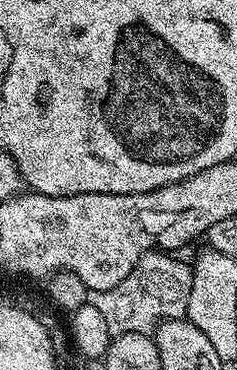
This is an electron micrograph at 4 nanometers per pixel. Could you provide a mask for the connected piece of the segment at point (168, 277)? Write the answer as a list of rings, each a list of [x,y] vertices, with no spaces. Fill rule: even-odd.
[[[150,250],[137,261],[136,267],[114,288],[87,292],[87,304],[96,308],[106,320],[111,336],[131,331],[151,334],[162,321],[186,317],[189,296],[192,295],[193,266],[176,258],[175,254]]]

